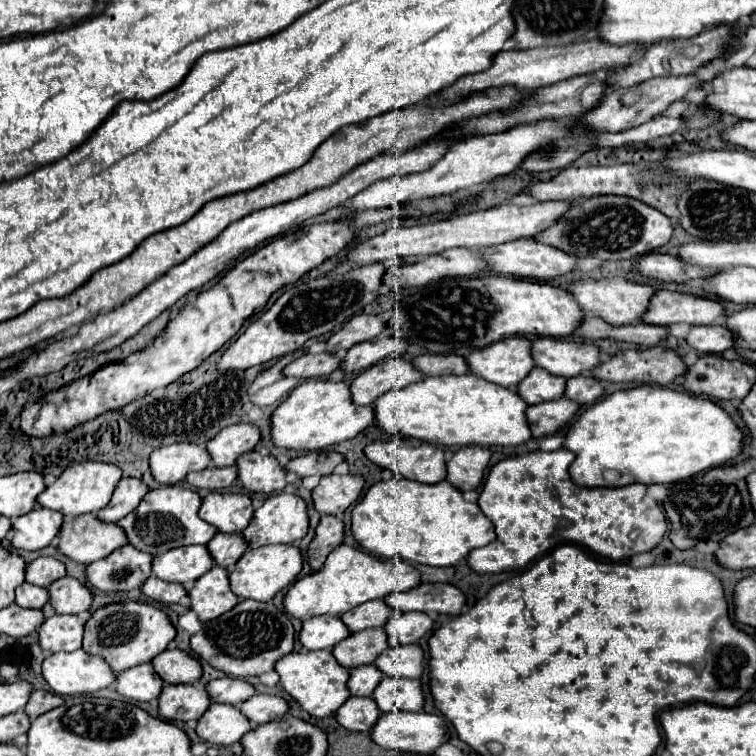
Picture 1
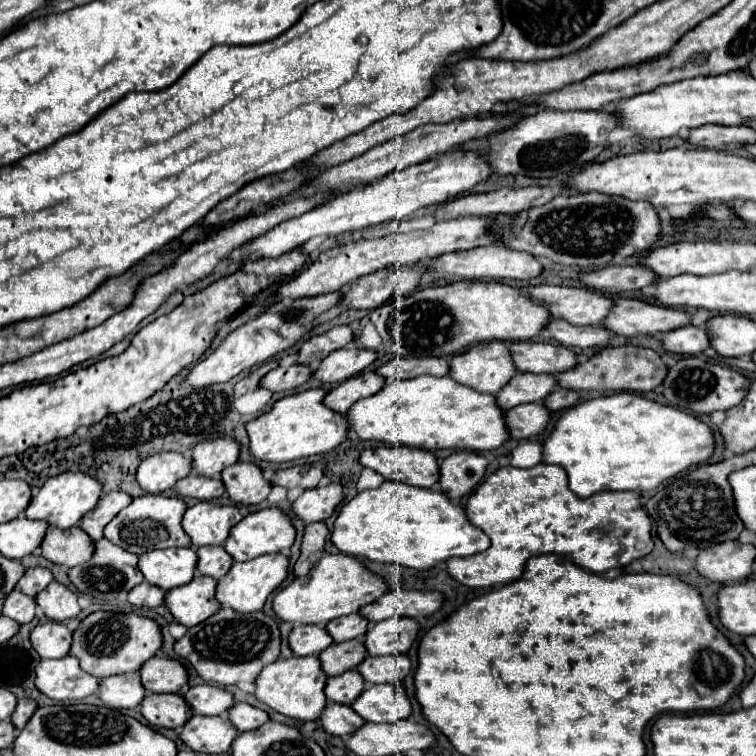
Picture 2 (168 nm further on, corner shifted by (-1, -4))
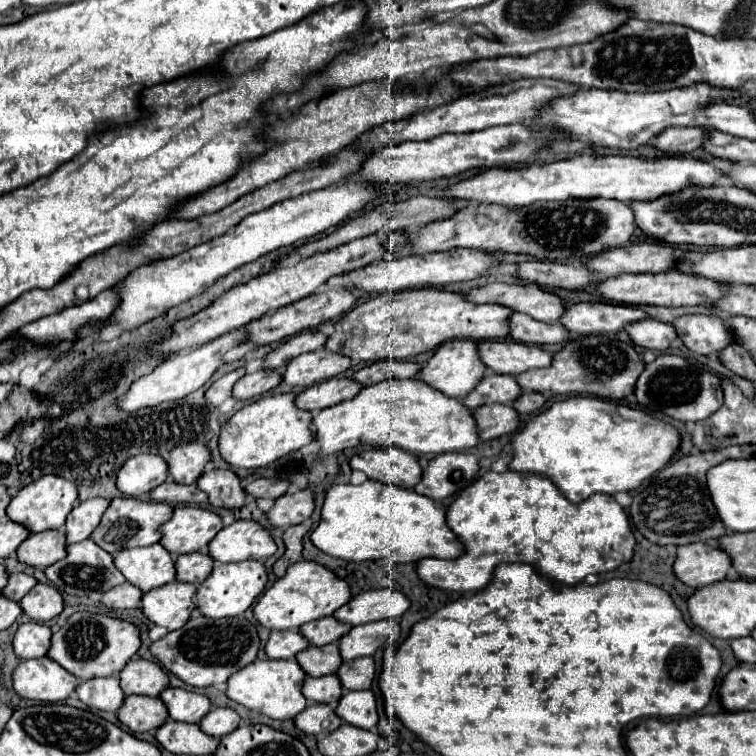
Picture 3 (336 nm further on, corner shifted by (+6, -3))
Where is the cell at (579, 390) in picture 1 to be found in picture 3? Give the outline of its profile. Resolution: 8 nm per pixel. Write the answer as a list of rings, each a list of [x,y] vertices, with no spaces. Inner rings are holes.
[[[525,391],[521,393],[521,397],[517,397],[517,401],[513,401],[513,409],[521,415],[529,415],[529,413],[535,413],[539,411],[543,405],[545,405],[547,397],[541,395],[541,393],[535,393],[535,391]]]

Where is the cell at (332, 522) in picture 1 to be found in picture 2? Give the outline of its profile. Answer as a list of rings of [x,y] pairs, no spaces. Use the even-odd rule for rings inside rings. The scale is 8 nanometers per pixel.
[[[312,522],[306,526],[306,534],[302,540],[302,554],[294,566],[296,576],[308,576],[314,564],[324,556],[328,538],[328,526],[324,522]]]

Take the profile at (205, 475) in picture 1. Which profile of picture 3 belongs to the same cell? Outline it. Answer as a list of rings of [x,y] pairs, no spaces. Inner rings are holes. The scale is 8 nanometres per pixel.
[[[171,479],[155,487],[149,497],[159,503],[207,503],[207,497],[199,493],[197,485],[177,485]]]

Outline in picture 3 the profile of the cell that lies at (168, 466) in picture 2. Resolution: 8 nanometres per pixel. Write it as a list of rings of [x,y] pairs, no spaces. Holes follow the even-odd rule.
[[[135,455],[117,473],[117,489],[129,497],[147,495],[167,481],[167,463],[161,455]]]

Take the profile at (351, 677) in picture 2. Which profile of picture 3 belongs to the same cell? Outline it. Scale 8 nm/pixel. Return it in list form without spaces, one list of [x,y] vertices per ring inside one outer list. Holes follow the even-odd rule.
[[[325,675],[325,677],[307,677],[301,693],[311,703],[325,703],[335,707],[343,695],[343,689],[335,675]]]

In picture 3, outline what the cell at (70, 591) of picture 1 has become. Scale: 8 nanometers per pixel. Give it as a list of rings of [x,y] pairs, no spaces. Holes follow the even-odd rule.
[[[37,583],[25,597],[23,597],[23,611],[33,621],[49,621],[63,611],[63,597],[53,585]]]

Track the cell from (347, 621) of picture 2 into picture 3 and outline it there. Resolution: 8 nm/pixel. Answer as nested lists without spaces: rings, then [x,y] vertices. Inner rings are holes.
[[[325,617],[325,619],[317,619],[311,623],[301,625],[299,633],[309,641],[309,645],[321,647],[333,641],[339,641],[343,635],[349,633],[349,625],[347,623],[339,623],[335,621],[335,617]]]

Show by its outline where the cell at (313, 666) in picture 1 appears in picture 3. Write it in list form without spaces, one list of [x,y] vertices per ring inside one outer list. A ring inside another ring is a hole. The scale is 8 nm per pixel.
[[[263,659],[233,673],[233,677],[229,677],[227,681],[225,693],[231,701],[241,703],[243,707],[263,713],[271,719],[295,719],[297,713],[301,713],[307,707],[307,699],[301,693],[303,681],[305,673],[295,659],[283,659],[283,661]]]

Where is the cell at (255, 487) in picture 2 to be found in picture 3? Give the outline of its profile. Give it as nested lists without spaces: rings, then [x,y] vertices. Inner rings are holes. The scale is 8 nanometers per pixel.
[[[209,469],[197,479],[197,487],[207,493],[213,507],[237,509],[247,503],[247,493],[241,487],[241,479],[229,469]]]

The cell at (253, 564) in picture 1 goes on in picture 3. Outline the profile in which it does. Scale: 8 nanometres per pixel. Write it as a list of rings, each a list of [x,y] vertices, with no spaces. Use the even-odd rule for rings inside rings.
[[[241,561],[241,563],[215,563],[211,575],[199,585],[195,595],[195,605],[201,615],[209,619],[239,617],[251,603],[261,595],[267,583],[267,573],[261,561]]]

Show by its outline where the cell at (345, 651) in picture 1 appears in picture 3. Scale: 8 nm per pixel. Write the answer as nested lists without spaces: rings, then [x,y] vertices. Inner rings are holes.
[[[329,643],[323,647],[307,647],[297,655],[297,663],[309,677],[323,677],[329,673],[337,673],[343,659],[337,643]]]

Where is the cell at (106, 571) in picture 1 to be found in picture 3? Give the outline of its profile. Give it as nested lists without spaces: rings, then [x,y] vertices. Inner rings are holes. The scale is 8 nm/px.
[[[85,539],[75,545],[67,545],[67,557],[49,565],[45,569],[45,575],[59,591],[65,591],[67,595],[85,595],[91,601],[97,601],[97,593],[105,593],[115,585],[125,583],[125,577],[113,565],[111,555],[105,553],[101,547],[97,547],[91,539]]]

